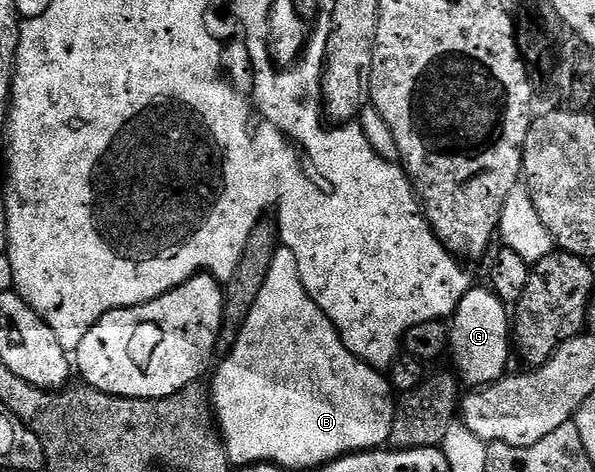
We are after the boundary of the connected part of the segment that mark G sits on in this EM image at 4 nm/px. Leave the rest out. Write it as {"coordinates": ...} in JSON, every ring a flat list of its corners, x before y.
{"coordinates":[[472,288,455,310,449,322,449,354,455,357,454,373,467,388,482,388,508,373,509,310,490,288]]}

